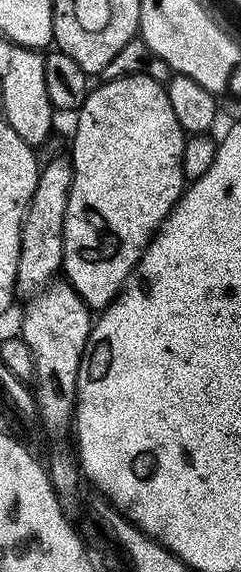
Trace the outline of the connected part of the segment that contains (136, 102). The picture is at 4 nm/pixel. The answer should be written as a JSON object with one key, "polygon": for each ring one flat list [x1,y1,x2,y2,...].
{"polygon":[[134,72,113,81,101,81,85,94,85,102,76,110,77,130,73,133,73,182,67,203,63,231,64,280,83,299,90,310,106,309,125,288,141,257,161,224,177,205,187,185,183,171,183,151,187,134,179,127,171,111,169,90,144,72]]}

